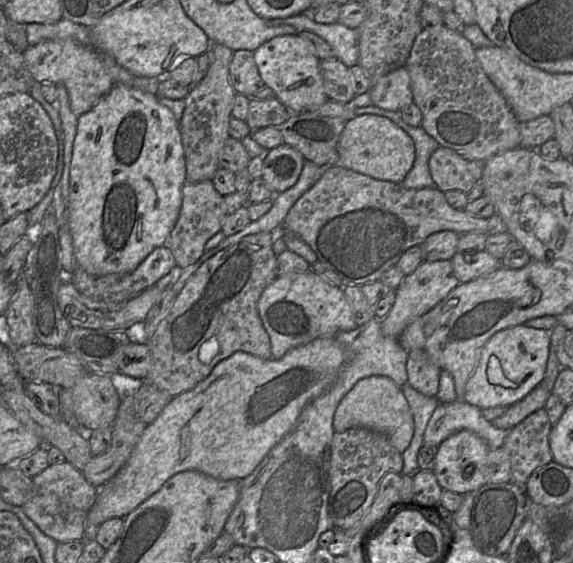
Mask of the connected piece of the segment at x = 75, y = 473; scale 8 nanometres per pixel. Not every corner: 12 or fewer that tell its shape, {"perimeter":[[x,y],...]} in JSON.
{"perimeter":[[70,462],[32,477],[24,513],[55,541],[84,540],[98,489]]}

